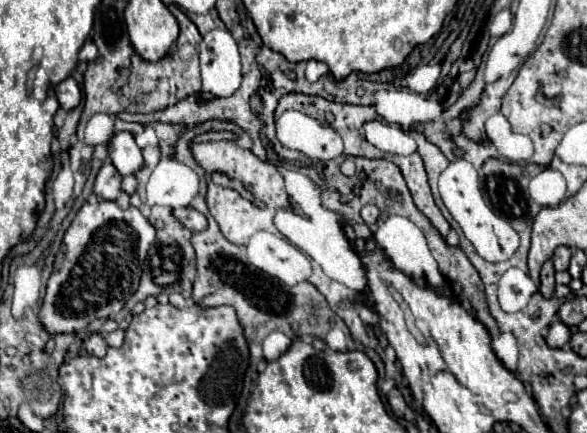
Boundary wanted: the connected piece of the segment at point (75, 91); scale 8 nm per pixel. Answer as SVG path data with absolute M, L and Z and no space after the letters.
M71 76L63 80L59 86L55 86L55 94L63 110L73 110L81 102L81 90Z

